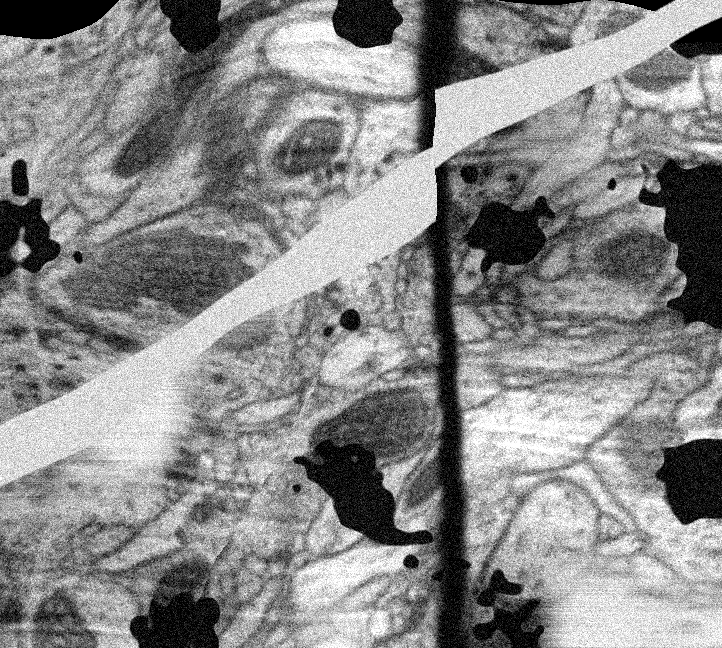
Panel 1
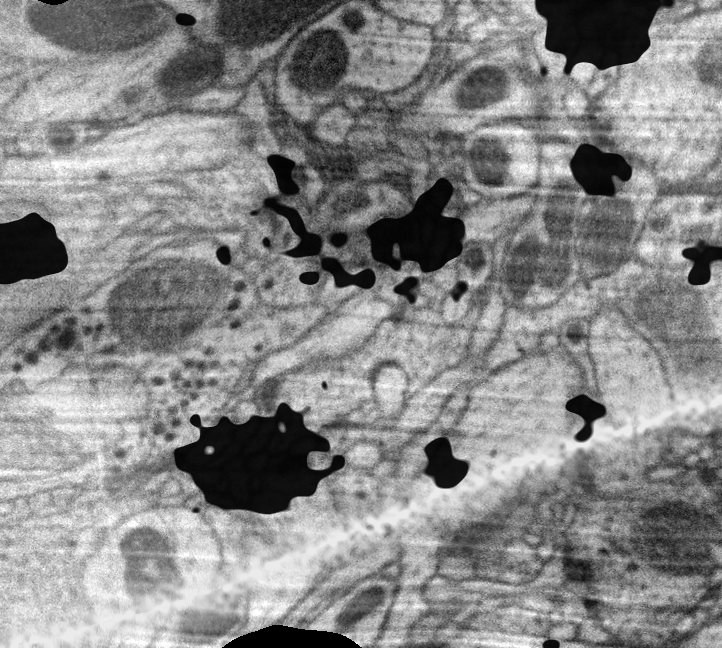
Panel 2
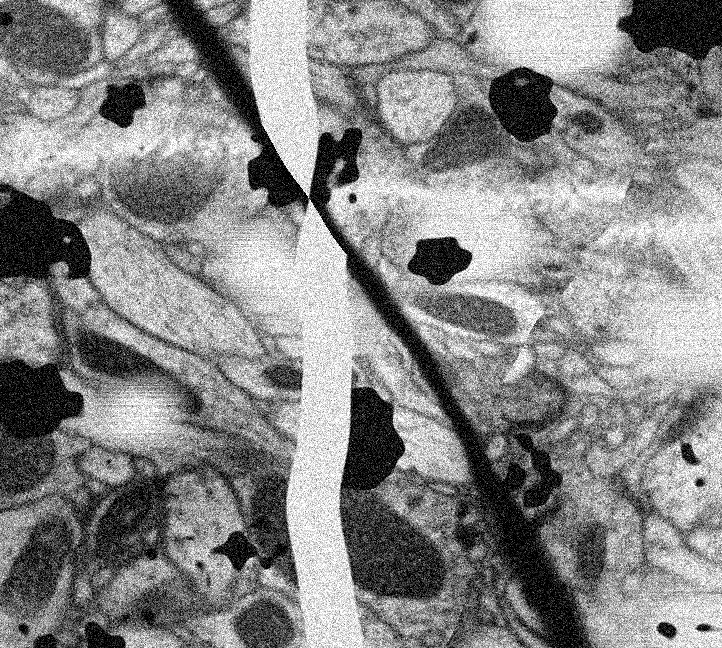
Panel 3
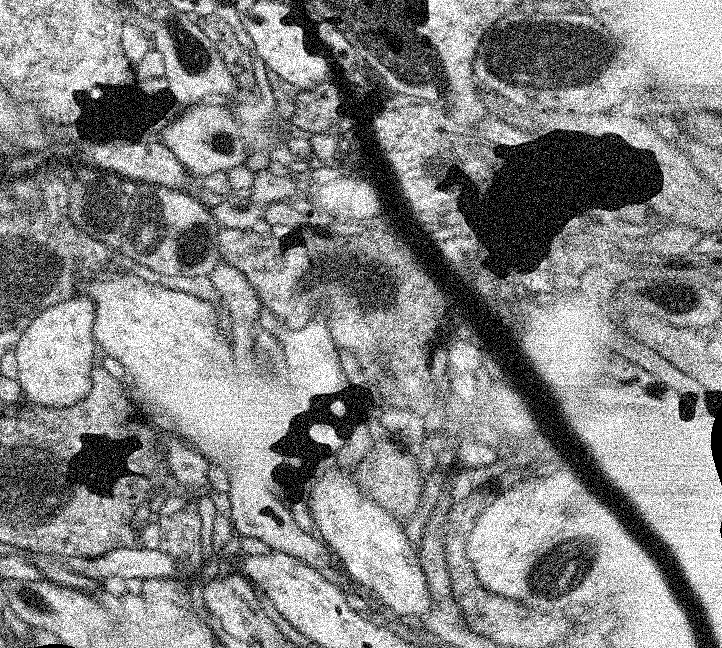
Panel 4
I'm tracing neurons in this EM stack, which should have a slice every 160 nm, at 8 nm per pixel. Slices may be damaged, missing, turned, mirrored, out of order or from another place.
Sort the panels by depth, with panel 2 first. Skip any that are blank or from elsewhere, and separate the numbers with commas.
2, 4, 1, 3

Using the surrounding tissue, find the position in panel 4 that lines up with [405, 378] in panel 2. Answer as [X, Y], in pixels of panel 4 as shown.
[304, 312]

